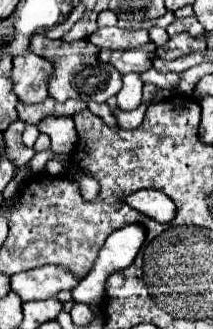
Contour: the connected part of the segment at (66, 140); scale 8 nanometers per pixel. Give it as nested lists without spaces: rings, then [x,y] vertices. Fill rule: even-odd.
[[[72,116],[44,118],[44,122],[38,122],[38,130],[50,136],[50,150],[56,154],[70,154],[78,142]]]

